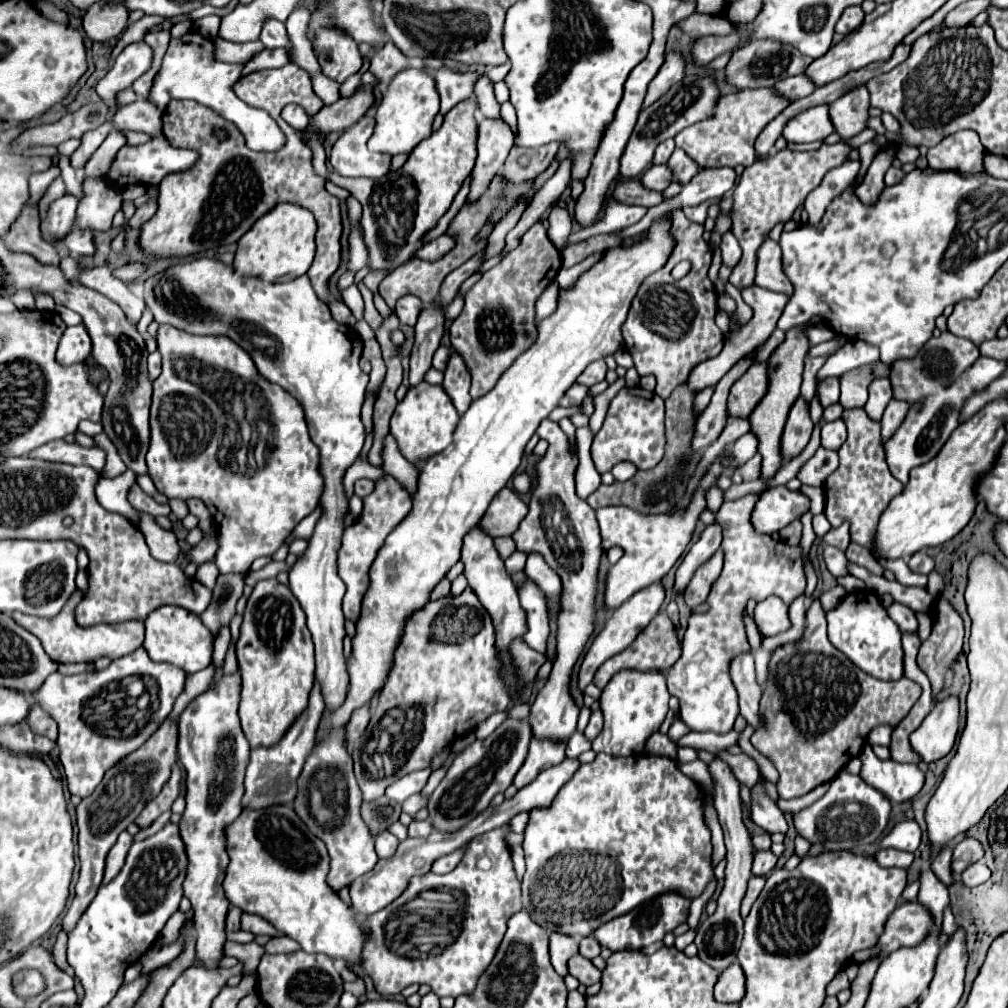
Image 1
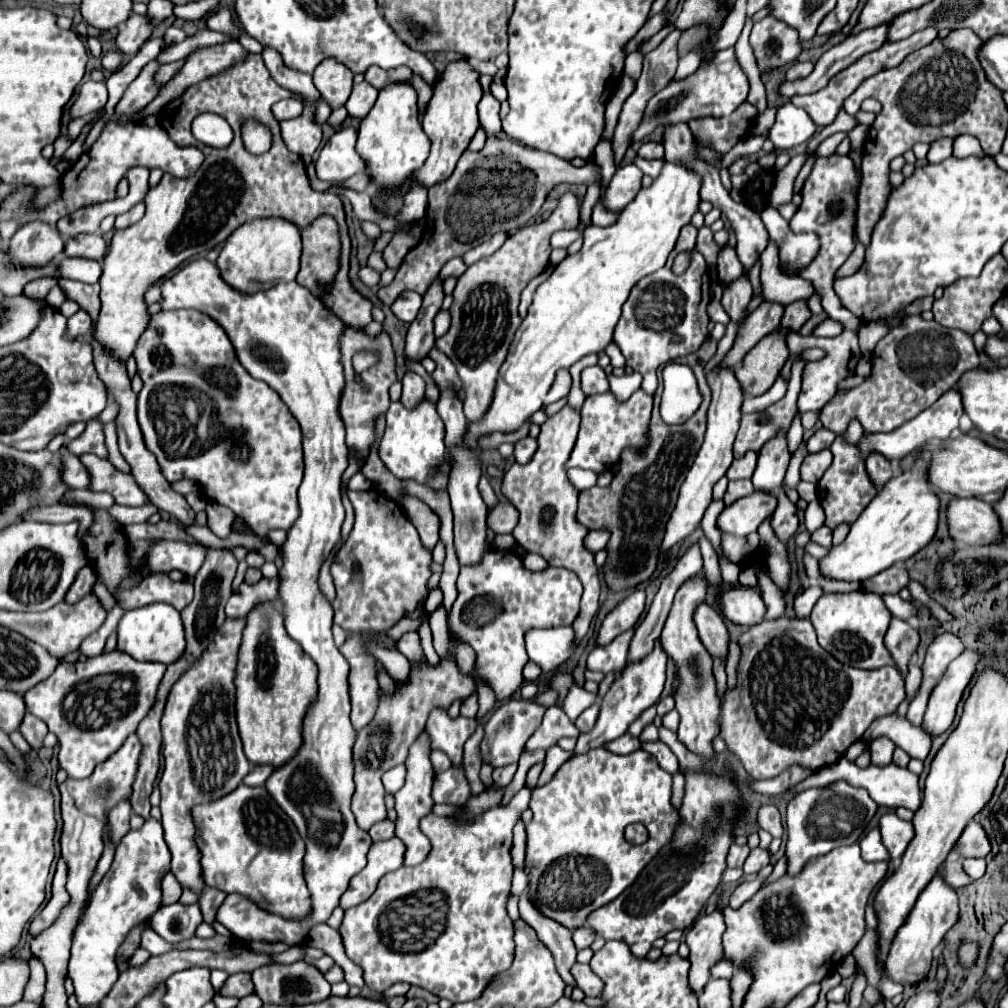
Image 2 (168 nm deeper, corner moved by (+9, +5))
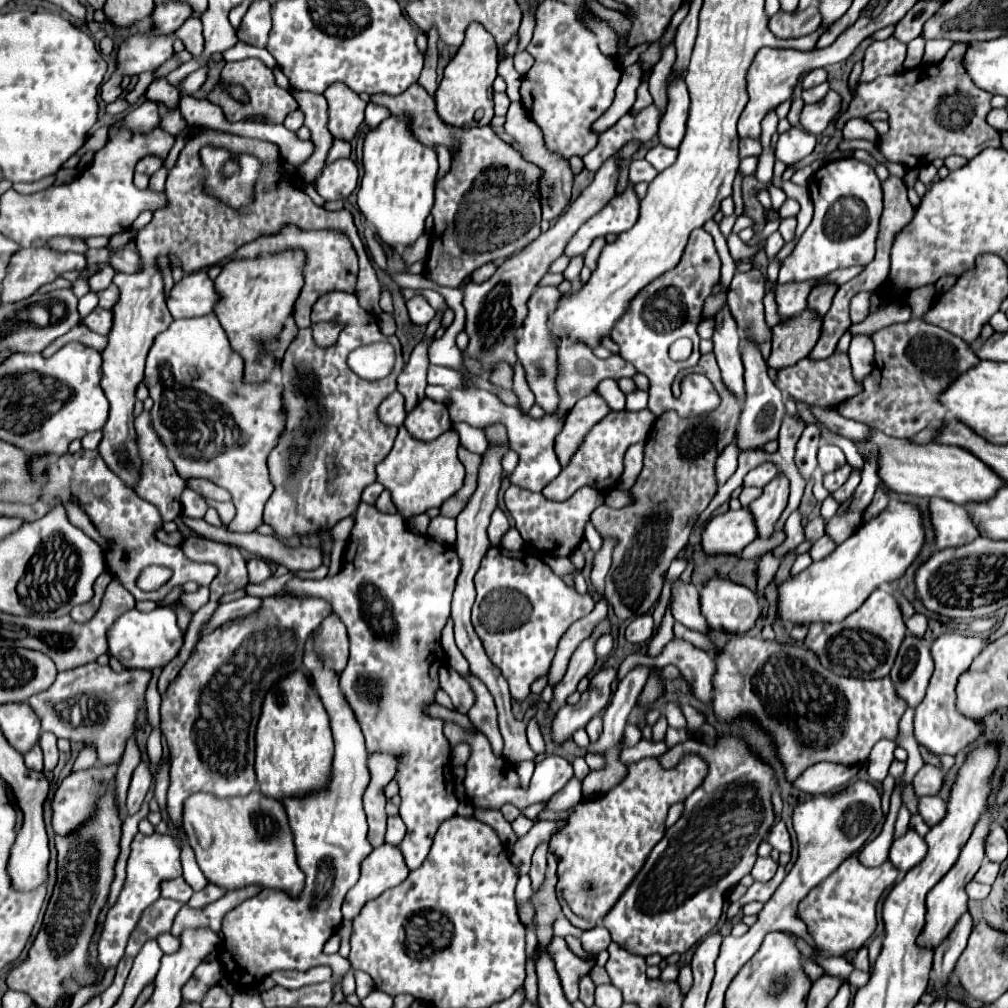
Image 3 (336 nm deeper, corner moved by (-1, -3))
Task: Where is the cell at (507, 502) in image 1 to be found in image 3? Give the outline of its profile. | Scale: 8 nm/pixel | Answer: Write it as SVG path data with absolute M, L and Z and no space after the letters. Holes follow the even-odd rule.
M511 527L509 531L507 531L507 535L501 539L501 547L505 547L505 549L511 549L511 551L519 551L519 549L523 549L523 539L521 539L521 535L519 535L519 531L515 529L515 527Z

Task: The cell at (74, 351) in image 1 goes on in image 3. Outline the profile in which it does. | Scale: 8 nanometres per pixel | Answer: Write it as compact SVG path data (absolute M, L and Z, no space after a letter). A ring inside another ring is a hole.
M95 307L93 313L89 313L85 319L83 319L83 325L87 329L91 329L93 333L99 333L99 335L107 335L111 331L111 311L107 309L101 309L101 307Z

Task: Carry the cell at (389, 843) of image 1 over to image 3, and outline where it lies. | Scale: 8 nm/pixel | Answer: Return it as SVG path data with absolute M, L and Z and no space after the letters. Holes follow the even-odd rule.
M389 817L387 821L387 833L385 833L385 843L389 845L399 845L405 837L405 825L401 817Z

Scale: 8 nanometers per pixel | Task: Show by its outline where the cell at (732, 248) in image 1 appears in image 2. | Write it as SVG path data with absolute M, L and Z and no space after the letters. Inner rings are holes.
M725 245L723 251L719 253L717 269L719 269L719 283L723 287L729 285L729 281L735 281L737 277L741 277L741 273L745 273L743 265L739 263L739 259L735 255L735 249L731 249L729 245Z

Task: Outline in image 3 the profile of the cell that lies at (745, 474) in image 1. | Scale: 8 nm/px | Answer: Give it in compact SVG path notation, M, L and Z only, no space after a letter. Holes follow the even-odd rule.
M763 463L755 469L751 469L745 479L743 479L743 487L763 487L767 485L773 477L777 475L777 467L773 463Z

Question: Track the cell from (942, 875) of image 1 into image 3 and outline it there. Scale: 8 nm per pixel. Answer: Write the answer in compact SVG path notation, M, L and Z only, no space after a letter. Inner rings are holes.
M969 881L969 883L967 883L967 887L965 887L965 891L967 891L969 899L985 899L985 897L989 895L991 887L981 885L981 883L977 883L977 881Z

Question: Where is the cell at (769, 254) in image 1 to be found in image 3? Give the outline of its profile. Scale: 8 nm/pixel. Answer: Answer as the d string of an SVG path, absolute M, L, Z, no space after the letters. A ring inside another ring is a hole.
M673 81L673 85L667 89L669 93L669 105L665 115L659 123L659 143L665 147L677 149L685 137L687 131L687 119L689 119L689 93L687 85L683 81Z

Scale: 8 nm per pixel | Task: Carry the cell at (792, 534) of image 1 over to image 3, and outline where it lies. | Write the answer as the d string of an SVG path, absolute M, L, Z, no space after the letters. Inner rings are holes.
M817 517L813 521L809 521L805 527L803 527L803 533L805 533L805 539L809 543L815 543L819 537L825 535L825 521L823 517Z

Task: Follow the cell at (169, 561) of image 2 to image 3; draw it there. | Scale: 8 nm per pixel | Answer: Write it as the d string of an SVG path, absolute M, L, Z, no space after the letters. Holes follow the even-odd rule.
M81 449L77 453L65 453L63 457L57 457L55 461L51 461L49 481L43 487L43 499L47 503L55 505L55 501L63 501L67 493L85 509L85 513L89 515L93 525L101 531L101 535L107 537L107 541L109 541L107 569L115 577L119 577L123 581L123 585L127 585L127 591L137 601L145 601L145 599L163 601L175 585L183 585L187 581L195 581L199 585L209 585L215 579L215 575L217 575L215 565L189 561L187 557L183 557L181 547L169 547L155 539L155 529L161 527L159 511L151 503L143 501L129 485L125 485L105 465L103 457L97 451ZM151 565L167 567L173 571L173 575L159 591L145 593L137 587L137 577L145 567L151 567Z

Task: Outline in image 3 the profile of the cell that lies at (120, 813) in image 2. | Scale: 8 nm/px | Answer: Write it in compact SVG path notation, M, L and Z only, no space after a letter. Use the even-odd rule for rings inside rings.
M139 763L135 773L133 773L133 779L131 779L131 785L129 785L129 791L127 791L127 811L129 815L135 815L141 807L141 801L151 785L151 779L153 779L153 773L149 769L147 763Z

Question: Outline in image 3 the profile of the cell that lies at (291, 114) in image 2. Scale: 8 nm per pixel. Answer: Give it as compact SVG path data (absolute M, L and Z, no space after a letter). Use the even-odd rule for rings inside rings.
M297 109L297 111L293 111L293 113L289 113L287 117L285 117L285 121L283 121L283 125L287 127L287 129L291 129L291 131L297 131L299 127L303 127L303 113Z

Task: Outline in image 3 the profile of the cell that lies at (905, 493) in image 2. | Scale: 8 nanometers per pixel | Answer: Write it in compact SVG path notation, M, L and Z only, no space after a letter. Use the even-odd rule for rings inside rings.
M891 503L885 507L877 517L863 523L847 541L837 545L835 553L829 557L815 561L811 567L807 567L803 573L791 577L779 587L779 615L783 621L793 623L813 623L813 621L843 621L847 613L853 613L861 607L861 603L873 593L875 587L887 581L897 581L903 577L903 573L909 569L909 565L919 557L921 549L925 545L925 527L923 527L923 515L915 503Z

